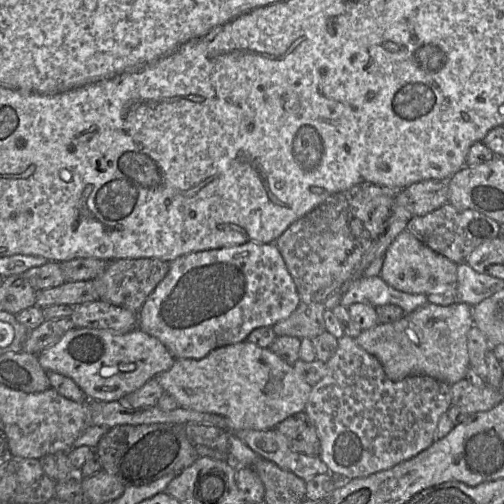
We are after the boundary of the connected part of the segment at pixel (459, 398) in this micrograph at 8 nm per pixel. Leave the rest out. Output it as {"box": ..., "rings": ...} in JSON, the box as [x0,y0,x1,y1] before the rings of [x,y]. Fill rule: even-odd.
{"box":[451,378,503,414],"rings":[[[464,378],[451,385],[452,405],[464,409],[468,414],[488,411],[503,400],[499,389],[485,385],[477,387]]]}

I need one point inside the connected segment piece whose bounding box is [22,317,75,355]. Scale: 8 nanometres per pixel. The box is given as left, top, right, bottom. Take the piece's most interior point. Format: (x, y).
(50, 331)

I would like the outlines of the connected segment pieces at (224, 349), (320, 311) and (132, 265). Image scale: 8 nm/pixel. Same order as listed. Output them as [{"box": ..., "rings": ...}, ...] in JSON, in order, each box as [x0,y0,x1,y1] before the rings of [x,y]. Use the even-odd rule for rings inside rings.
[{"box":[155,340,312,432],"rings":[[[247,340],[215,348],[201,359],[175,359],[170,369],[155,378],[180,407],[221,415],[232,432],[275,428],[287,417],[303,412],[312,391],[293,365],[270,348]]]},{"box":[272,302,326,339],"rings":[[[321,302],[302,303],[286,319],[272,326],[277,336],[313,339],[326,331],[323,318],[326,307]]]},{"box":[93,258,169,313],"rings":[[[125,258],[108,262],[105,271],[93,279],[99,297],[98,300],[138,313],[147,297],[166,276],[169,268],[169,262],[156,258]]]}]

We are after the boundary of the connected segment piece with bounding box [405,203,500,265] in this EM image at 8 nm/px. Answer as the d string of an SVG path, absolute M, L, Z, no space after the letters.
M446 203L426 215L413 216L407 223L405 231L410 232L434 252L459 265L465 264L470 253L480 244L497 238L499 226L495 220L476 210L460 210Z

